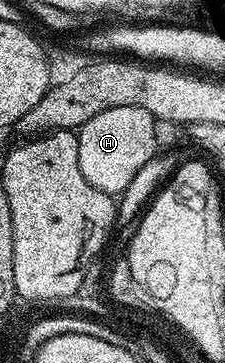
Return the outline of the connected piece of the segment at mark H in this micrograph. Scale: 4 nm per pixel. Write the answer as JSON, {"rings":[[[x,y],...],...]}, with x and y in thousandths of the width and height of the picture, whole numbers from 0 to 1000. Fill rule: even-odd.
{"rings":[[[529,289],[529,300],[458,300],[458,311],[404,322],[404,333],[387,333],[338,364],[351,399],[351,466],[369,466],[369,488],[387,488],[387,499],[422,510],[422,521],[533,543],[596,496],[618,466],[702,424],[698,350],[707,353],[702,331],[684,328],[671,311],[653,311],[653,300],[618,300],[582,289]]]}

